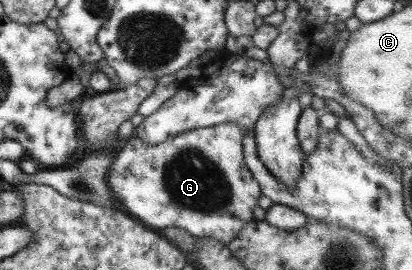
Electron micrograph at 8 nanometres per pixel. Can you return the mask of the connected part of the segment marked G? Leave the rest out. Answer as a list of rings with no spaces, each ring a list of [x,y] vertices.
[[[219,123],[213,127],[179,132],[157,144],[147,144],[133,133],[115,151],[112,165],[105,175],[107,186],[126,214],[150,229],[177,227],[193,237],[211,237],[227,245],[245,224],[254,219],[253,207],[257,207],[261,195],[257,181],[243,162],[244,133],[244,129],[235,123]]]

